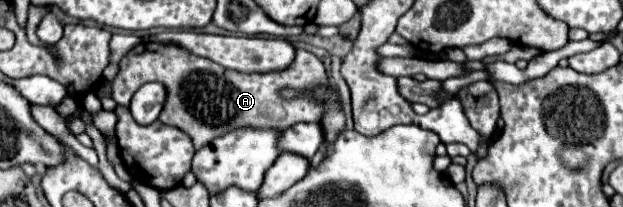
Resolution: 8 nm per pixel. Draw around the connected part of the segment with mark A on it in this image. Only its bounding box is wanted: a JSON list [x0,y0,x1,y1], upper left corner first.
[112,42,328,150]

